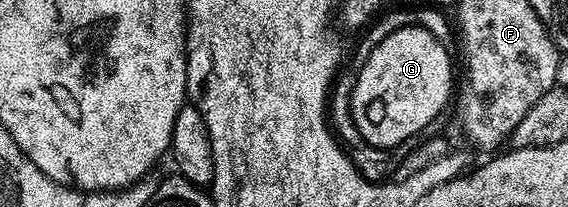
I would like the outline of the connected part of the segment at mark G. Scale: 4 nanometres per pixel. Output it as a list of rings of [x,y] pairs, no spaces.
[[[411,26],[388,34],[388,38],[384,38],[384,42],[380,42],[380,46],[372,50],[368,62],[364,62],[356,78],[356,86],[350,95],[354,125],[360,130],[365,143],[379,149],[396,147],[405,139],[415,136],[418,131],[426,130],[432,118],[447,111],[450,87],[454,84],[454,68],[450,65],[446,47],[443,41],[438,40],[428,30]]]

